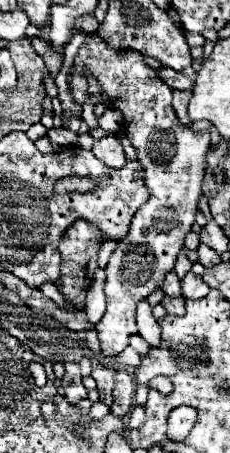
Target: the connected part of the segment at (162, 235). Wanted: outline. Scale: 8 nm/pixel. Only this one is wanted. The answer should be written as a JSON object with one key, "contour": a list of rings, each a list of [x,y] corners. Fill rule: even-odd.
{"contour":[[[93,38],[91,42],[85,42],[79,48],[79,54],[75,58],[75,76],[71,80],[71,94],[75,96],[75,100],[79,104],[83,104],[83,100],[87,98],[87,80],[83,78],[83,70],[89,68],[91,74],[97,78],[97,82],[103,88],[103,96],[105,96],[105,104],[113,106],[115,110],[121,112],[123,116],[123,128],[127,138],[131,140],[131,146],[137,150],[137,160],[141,164],[141,168],[145,170],[145,184],[151,190],[151,198],[147,200],[147,204],[141,206],[141,210],[135,214],[133,222],[131,222],[131,230],[129,236],[125,236],[123,240],[117,242],[107,266],[105,266],[105,296],[107,296],[107,310],[103,314],[103,318],[97,322],[95,330],[101,342],[101,354],[103,356],[117,356],[127,344],[129,344],[129,336],[137,334],[137,324],[135,324],[135,308],[141,300],[149,298],[149,294],[157,288],[161,288],[163,278],[167,272],[173,270],[173,264],[179,256],[179,250],[183,248],[185,236],[191,232],[191,226],[195,224],[195,214],[197,214],[197,202],[201,198],[201,182],[205,176],[205,168],[207,168],[207,152],[211,146],[209,140],[209,132],[195,132],[189,126],[183,126],[177,120],[177,114],[171,106],[171,94],[173,90],[159,80],[157,70],[149,68],[143,62],[143,54],[135,52],[135,50],[111,50],[101,38]]]}

